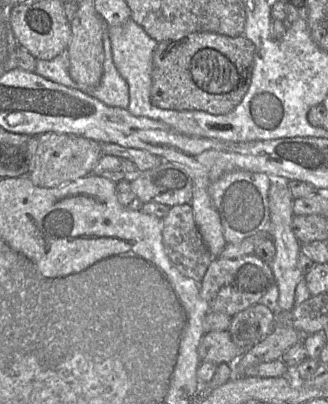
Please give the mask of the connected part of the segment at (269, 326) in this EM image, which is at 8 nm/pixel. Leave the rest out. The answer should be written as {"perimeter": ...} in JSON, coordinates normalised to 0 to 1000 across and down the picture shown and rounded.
{"perimeter":[[[780,750],[707,785],[695,822],[710,847],[747,871],[835,817],[838,777],[808,755]]]}

